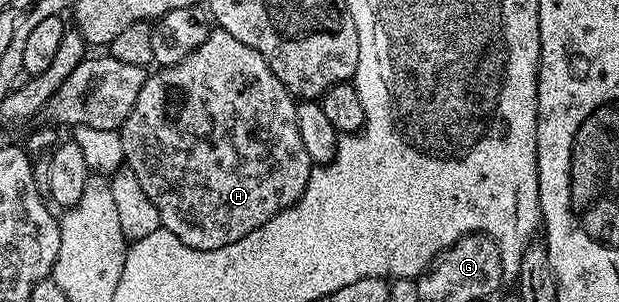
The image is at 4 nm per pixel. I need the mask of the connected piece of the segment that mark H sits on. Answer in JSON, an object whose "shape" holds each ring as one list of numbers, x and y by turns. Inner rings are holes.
{"shape":[[214,28,207,39,187,59,183,59,174,65,166,65,150,72,143,83,143,91,139,91,139,99,135,99,135,107,131,115,120,127,120,135,123,145,124,164,135,173,143,191,147,193,147,198,151,199,161,220,160,228,171,231,175,239,187,243,187,247,192,249,202,249,211,251,219,247,227,247,243,235,251,235,259,227,263,227,275,215,279,215,285,209,290,209,303,195,303,191,309,182,309,174,313,172,315,166,307,155,307,147,303,147,303,138,299,135,299,119,297,118,298,102,293,94,279,83,279,79,267,67,263,55,247,43,239,43,235,35,227,35,227,31]]}

